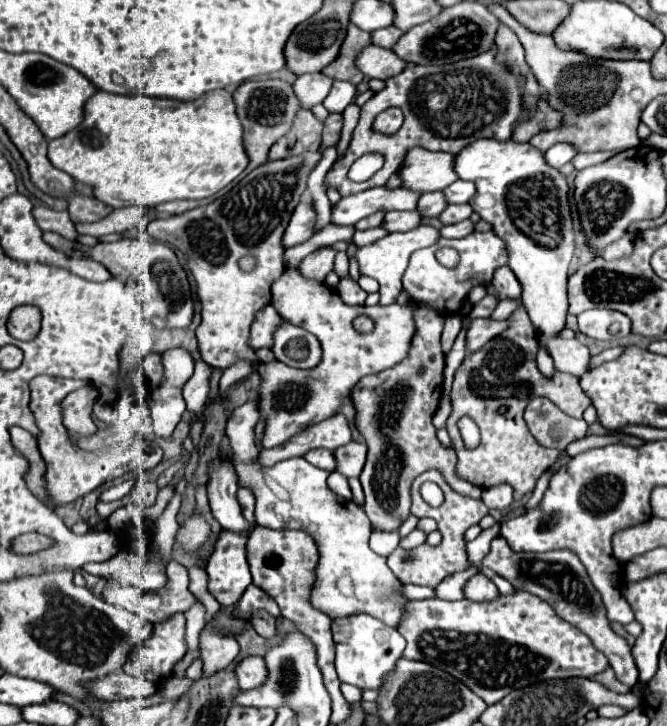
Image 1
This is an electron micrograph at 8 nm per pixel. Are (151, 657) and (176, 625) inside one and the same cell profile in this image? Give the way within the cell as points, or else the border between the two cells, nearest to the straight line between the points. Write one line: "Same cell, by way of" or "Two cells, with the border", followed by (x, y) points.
Same cell, by way of (165, 653)

